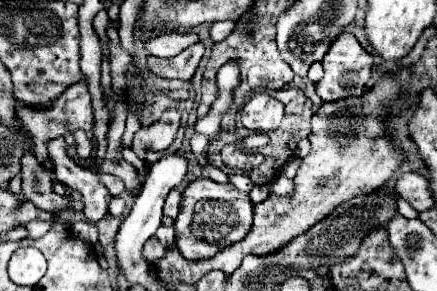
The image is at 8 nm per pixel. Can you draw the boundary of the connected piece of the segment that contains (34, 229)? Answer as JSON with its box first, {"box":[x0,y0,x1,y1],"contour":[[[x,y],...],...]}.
{"box":[28,220,52,238],"contour":[[[32,220],[32,222],[28,222],[30,238],[40,238],[40,236],[44,236],[50,228],[52,228],[52,220],[48,220],[48,222],[42,222],[42,220]]]}

